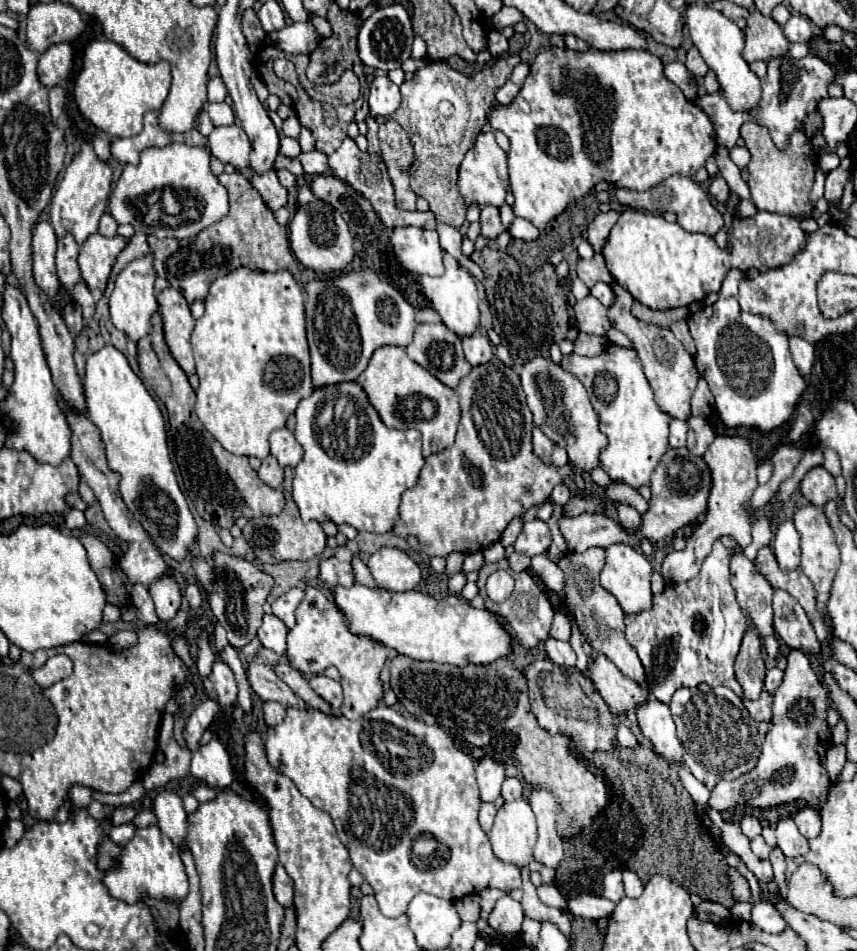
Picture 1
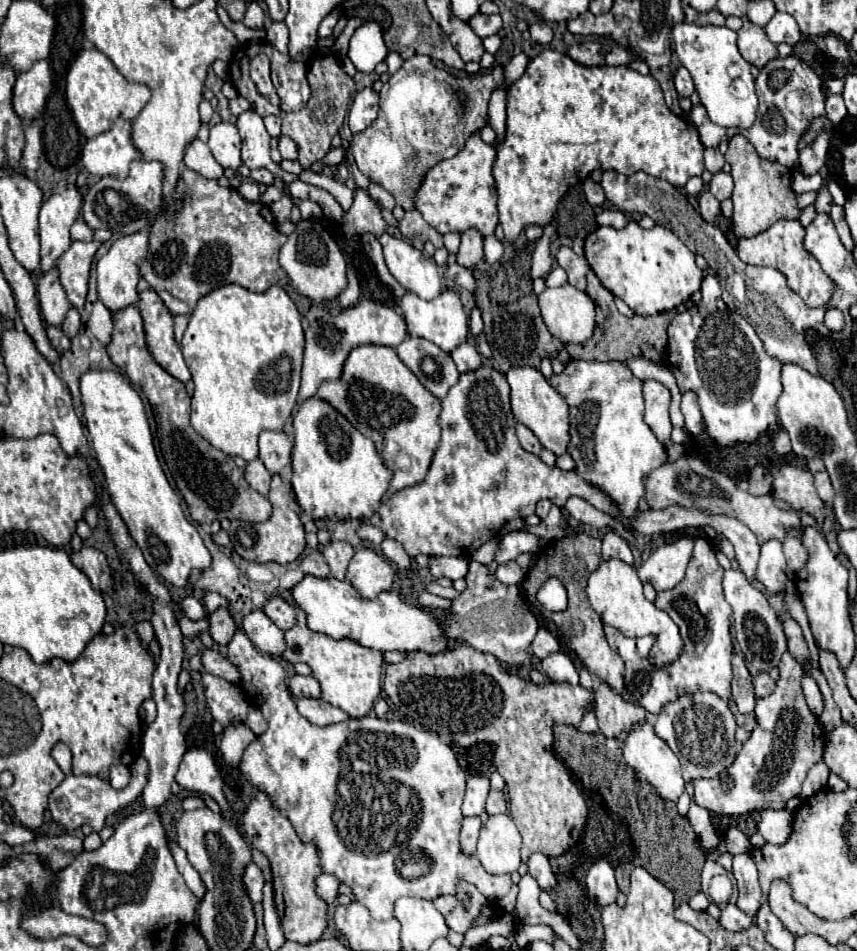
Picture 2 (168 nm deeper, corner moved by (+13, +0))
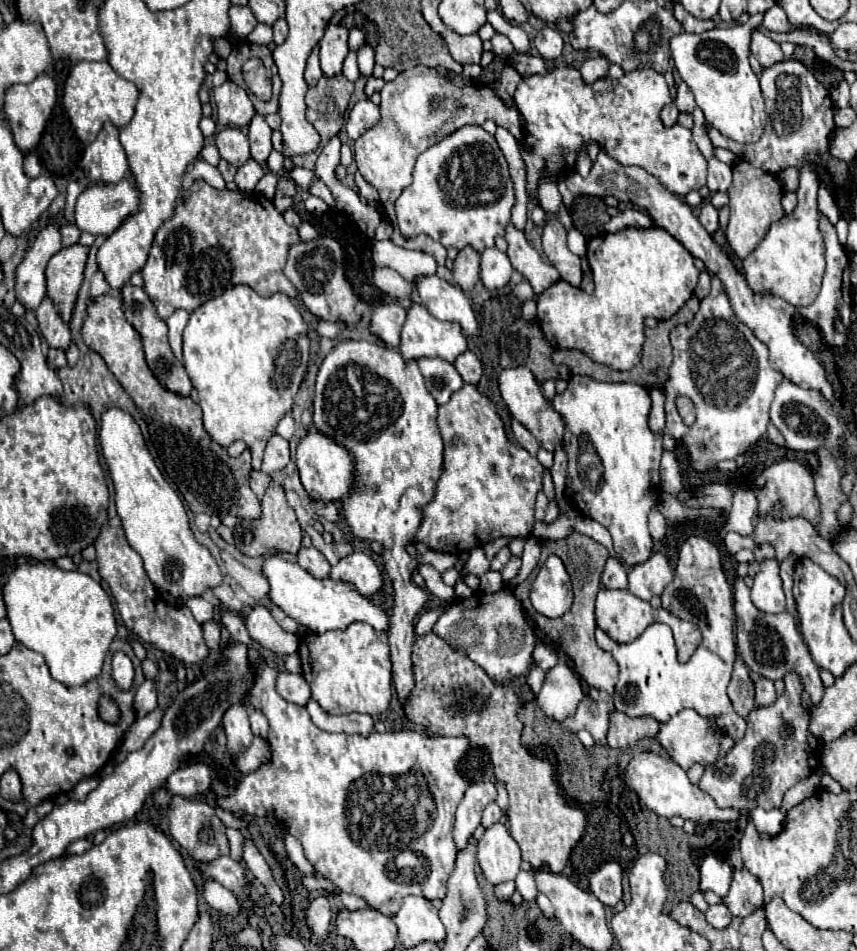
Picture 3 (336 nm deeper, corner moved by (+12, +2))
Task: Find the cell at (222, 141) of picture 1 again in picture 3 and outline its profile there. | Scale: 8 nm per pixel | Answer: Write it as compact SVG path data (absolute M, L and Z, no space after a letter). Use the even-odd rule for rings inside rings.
M224 128L214 136L214 144L218 146L220 156L232 166L242 166L246 160L250 160L248 140L238 128Z

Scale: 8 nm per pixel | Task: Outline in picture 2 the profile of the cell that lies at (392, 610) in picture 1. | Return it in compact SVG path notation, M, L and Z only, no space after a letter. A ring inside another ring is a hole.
M305 576L293 588L295 604L307 612L307 624L313 632L327 634L335 640L349 638L361 646L385 652L385 650L399 650L399 652L425 652L425 654L439 654L441 650L451 650L453 646L463 644L461 640L447 638L447 630L443 620L431 610L423 606L411 606L403 602L397 592L381 592L375 600L361 598L355 586L347 580L341 582L333 576L329 578L315 578Z

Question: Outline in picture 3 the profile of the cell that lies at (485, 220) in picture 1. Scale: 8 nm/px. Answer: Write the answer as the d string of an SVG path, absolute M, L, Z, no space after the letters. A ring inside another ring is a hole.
M470 246L458 252L458 258L454 260L454 282L464 290L470 292L476 282L480 280L480 254L476 250L472 250Z

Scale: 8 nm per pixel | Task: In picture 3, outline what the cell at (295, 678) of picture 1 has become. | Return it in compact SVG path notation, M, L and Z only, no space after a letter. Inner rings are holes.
M316 700L306 704L306 710L312 722L326 732L346 732L346 734L362 734L368 736L374 732L374 718L370 714L346 714L346 716L328 716Z

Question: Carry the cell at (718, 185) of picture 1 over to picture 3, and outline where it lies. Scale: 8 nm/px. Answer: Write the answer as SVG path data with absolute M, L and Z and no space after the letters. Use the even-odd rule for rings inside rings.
M704 204L702 206L702 212L700 212L698 220L706 228L708 234L714 234L718 230L718 210L712 204Z

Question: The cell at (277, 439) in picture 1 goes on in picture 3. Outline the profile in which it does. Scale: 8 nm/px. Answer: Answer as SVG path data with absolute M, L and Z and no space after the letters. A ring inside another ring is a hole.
M274 434L268 440L268 446L264 450L264 460L262 460L262 472L266 474L274 474L278 470L282 470L286 464L290 462L290 450L288 450L288 442Z

